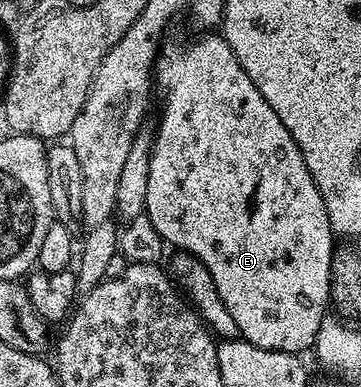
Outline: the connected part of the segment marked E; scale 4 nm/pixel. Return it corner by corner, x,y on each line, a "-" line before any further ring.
206,32
202,38
196,39
190,46
163,47
154,67
154,82
157,87
168,90
164,94
164,111
160,114
160,123
154,126
152,139
152,155
150,156
150,180
146,183
146,204
144,213
150,218
150,224
158,236
169,247
185,254
192,254
210,272
214,280
214,288
218,288
218,296
222,296
222,304
226,304
230,316
234,316
234,324
238,324
240,338
254,344
258,348
266,348
274,352
290,352
303,355
304,350
311,351
316,345
318,328
322,328
326,315
330,310
332,293
332,255
334,253
334,235
330,216
326,212
326,204
322,200
316,181
310,176
310,168
306,168
306,160
302,160
302,152
286,132
286,124
278,120
274,108
266,104
266,99
258,88
254,88
254,80
246,76
242,64
238,64
238,56
226,44
219,33

